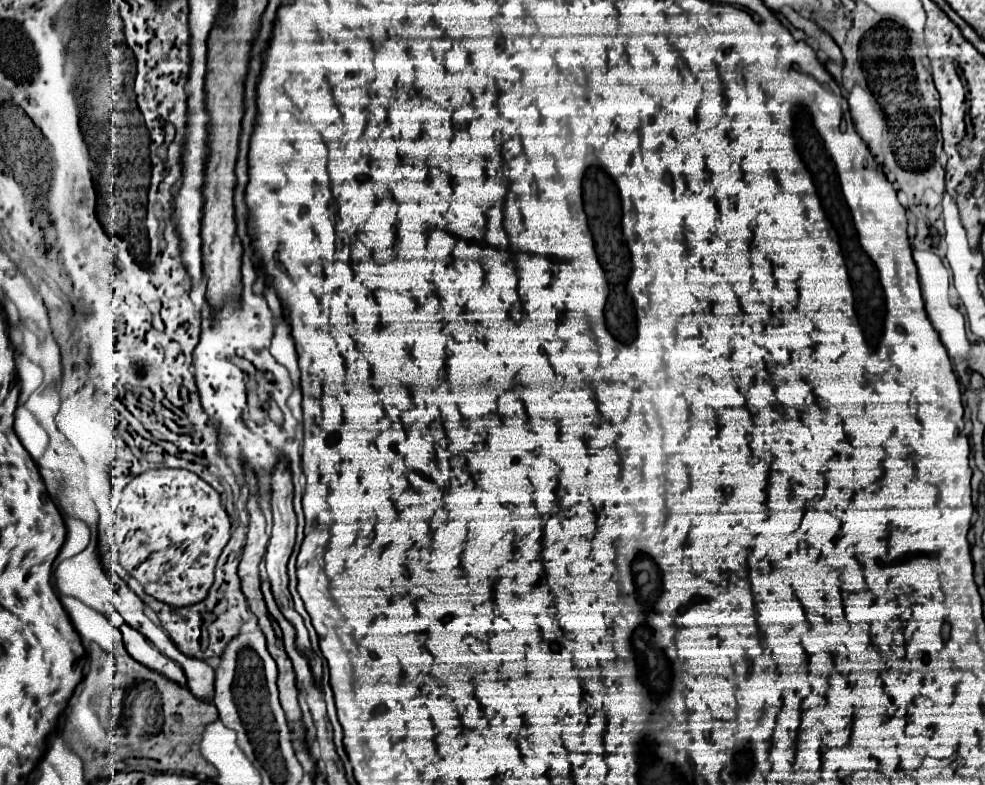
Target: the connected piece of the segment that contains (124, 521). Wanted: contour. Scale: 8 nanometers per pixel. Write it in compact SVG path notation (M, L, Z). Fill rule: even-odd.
M148 469L134 477L122 491L118 505L118 521L114 525L114 541L120 549L120 565L144 585L154 599L186 607L202 601L214 581L216 561L230 539L230 519L220 503L220 493L196 473L186 469Z

